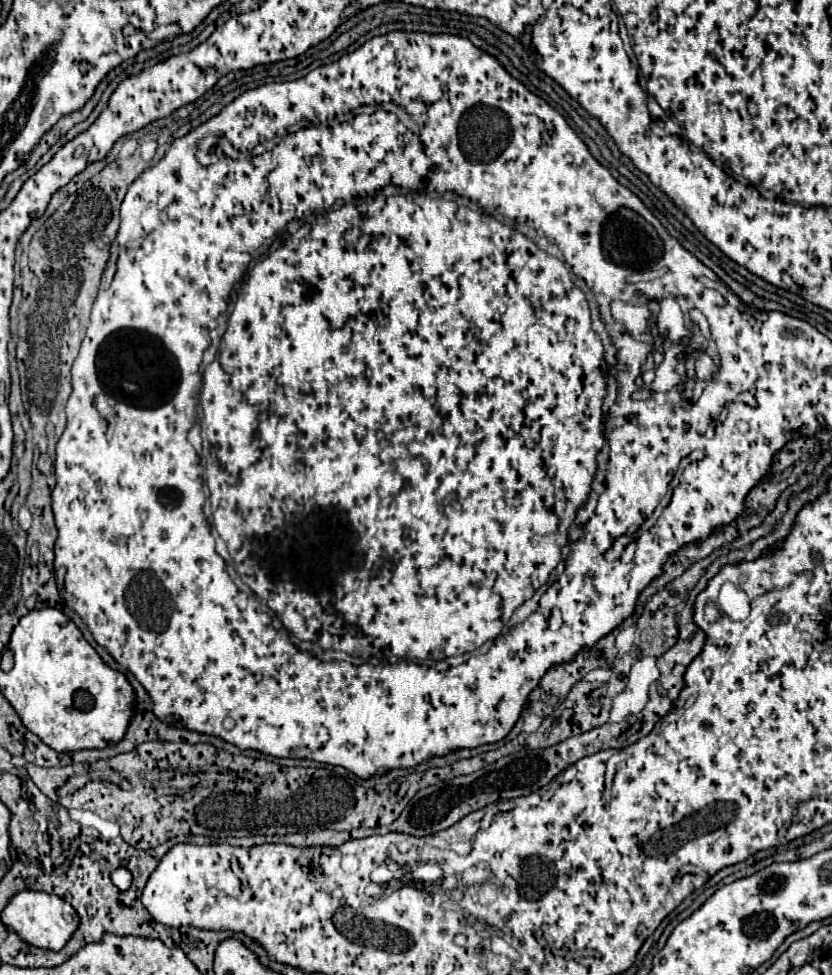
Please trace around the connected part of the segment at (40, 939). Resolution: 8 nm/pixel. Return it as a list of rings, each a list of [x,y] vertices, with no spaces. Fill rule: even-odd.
[[[42,891],[16,893],[6,905],[6,909],[2,911],[2,921],[6,927],[14,929],[26,943],[46,951],[60,951],[80,925],[80,917],[72,905],[68,905],[64,899],[56,895],[42,893]]]

